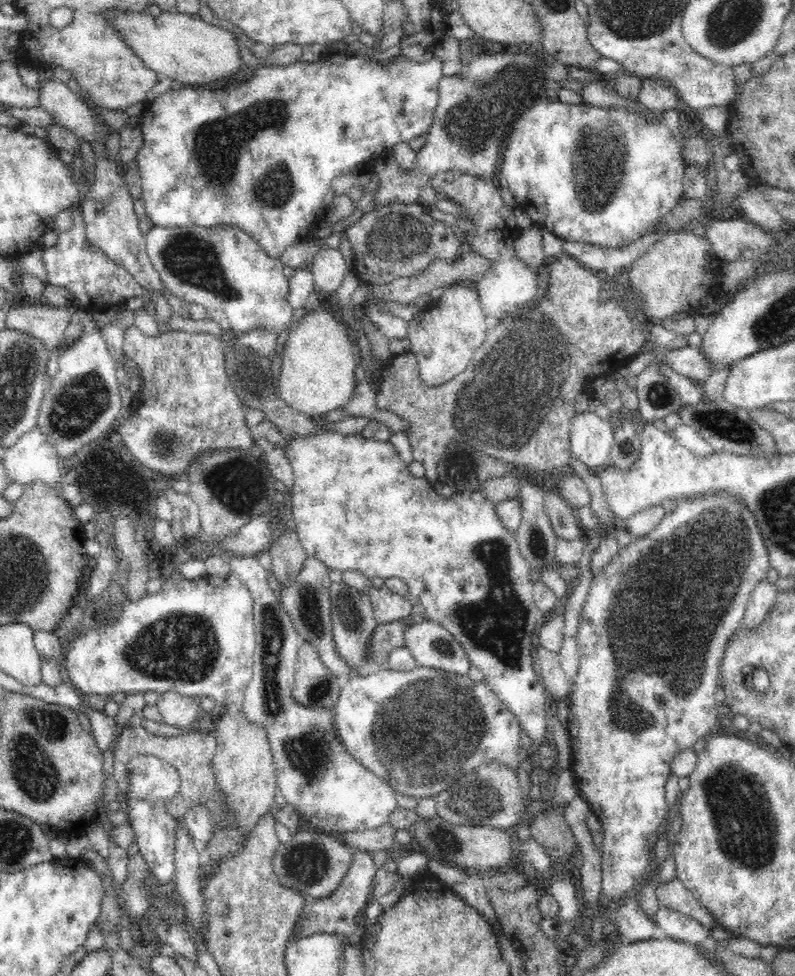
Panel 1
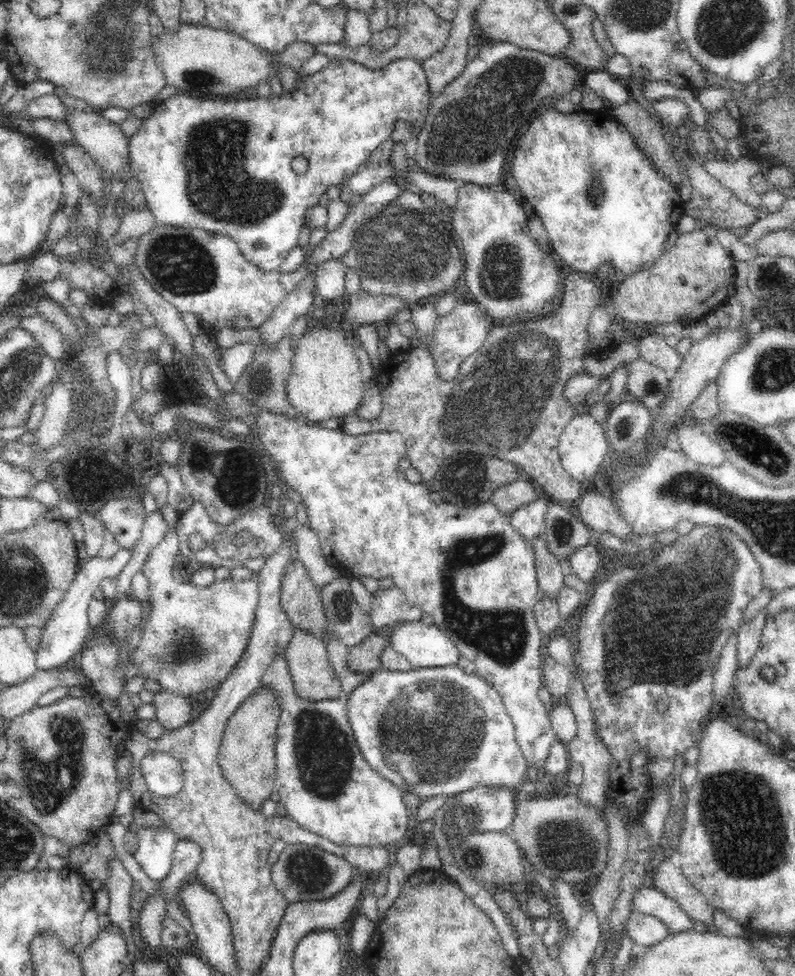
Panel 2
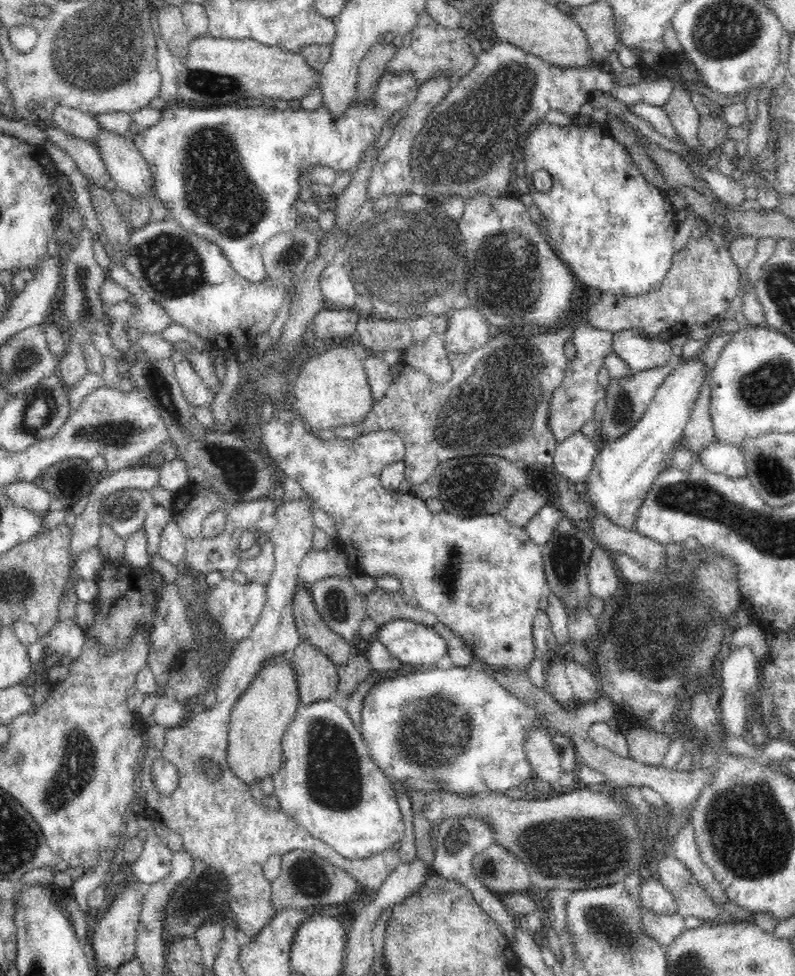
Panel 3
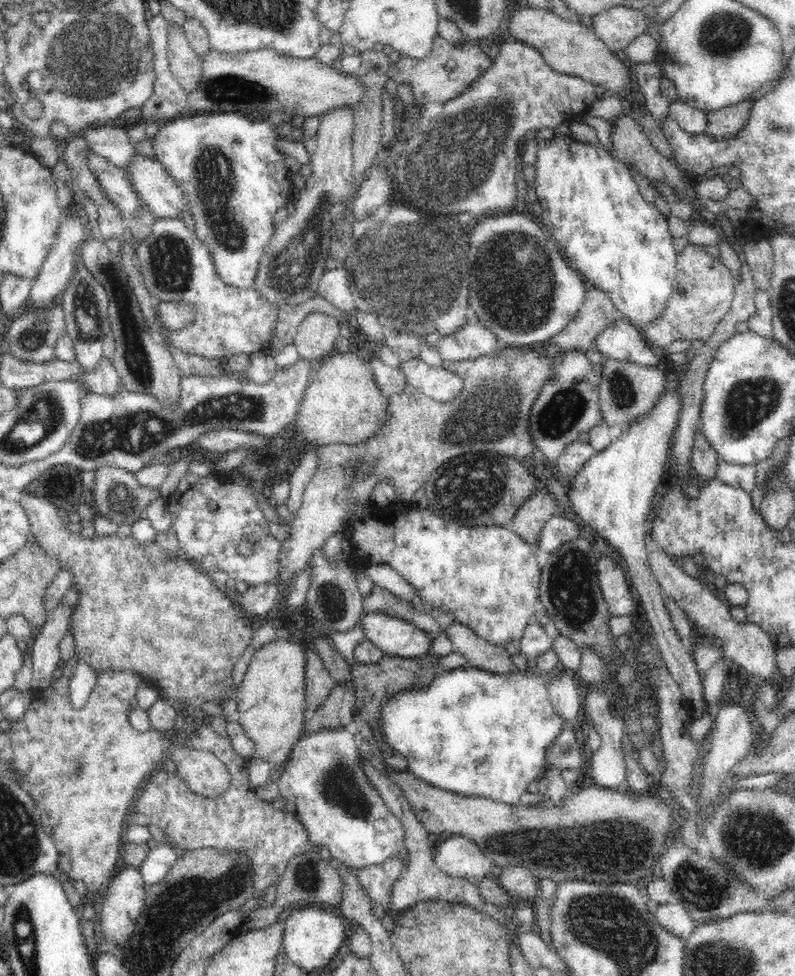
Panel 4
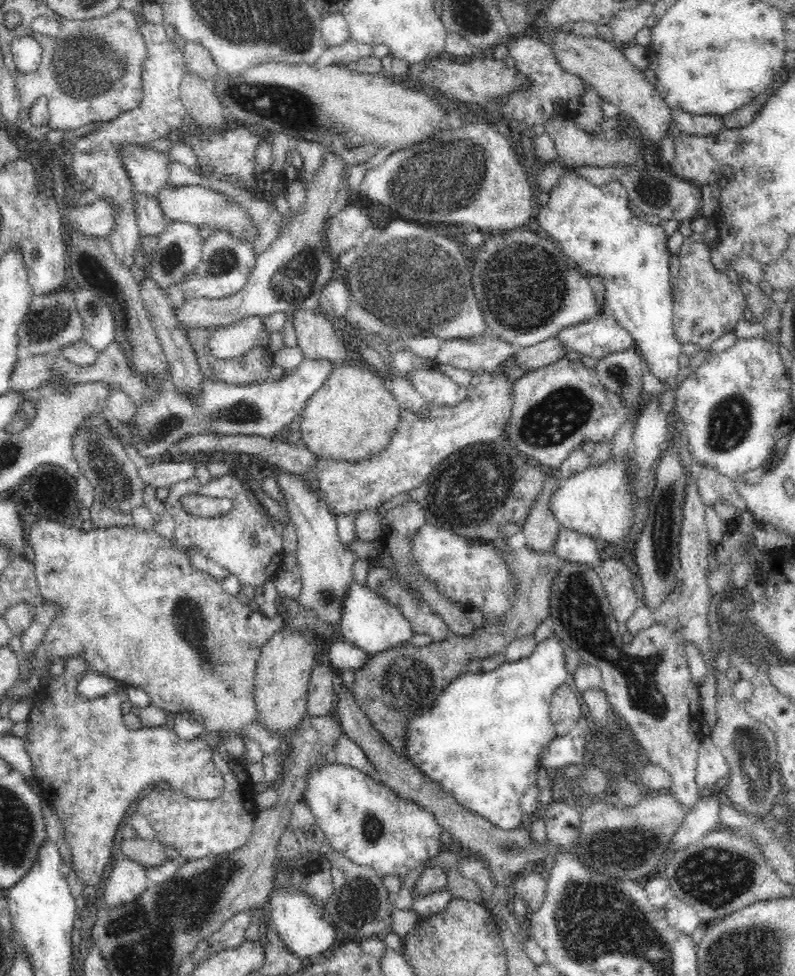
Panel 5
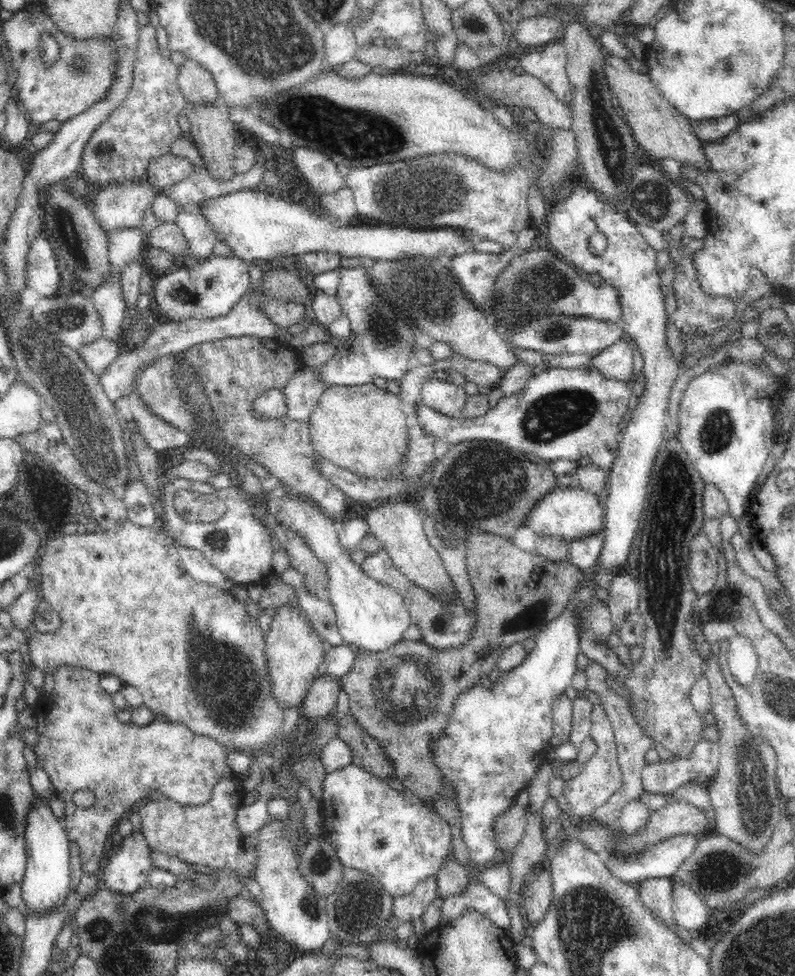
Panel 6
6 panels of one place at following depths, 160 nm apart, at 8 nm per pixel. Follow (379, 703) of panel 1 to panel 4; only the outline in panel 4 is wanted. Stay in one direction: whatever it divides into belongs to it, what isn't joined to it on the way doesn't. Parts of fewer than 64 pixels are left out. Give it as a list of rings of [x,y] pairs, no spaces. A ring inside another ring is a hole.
[[[535,661],[528,664],[526,671],[514,671],[507,675],[500,675],[500,673],[492,673],[490,671],[474,668],[474,667],[460,667],[443,671],[440,675],[436,676],[428,686],[422,688],[410,688],[410,690],[404,690],[404,692],[398,692],[394,694],[392,698],[388,698],[384,704],[382,704],[381,711],[381,724],[382,736],[386,740],[386,744],[402,754],[407,763],[407,770],[414,775],[414,777],[428,782],[436,788],[453,792],[454,794],[461,794],[462,796],[483,796],[502,804],[509,804],[510,806],[519,806],[520,798],[522,794],[527,791],[528,785],[533,780],[539,780],[542,777],[545,766],[545,752],[551,742],[563,731],[566,722],[562,717],[558,716],[548,696],[548,682],[550,682],[550,675],[542,675],[536,673],[532,667],[535,666]]]

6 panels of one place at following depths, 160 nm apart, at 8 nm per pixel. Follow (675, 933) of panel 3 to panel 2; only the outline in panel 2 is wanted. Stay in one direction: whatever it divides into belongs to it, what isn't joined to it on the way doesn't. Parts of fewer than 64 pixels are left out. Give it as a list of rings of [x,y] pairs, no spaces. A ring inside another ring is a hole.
[[[636,912],[628,917],[626,929],[637,949],[650,949],[671,934],[658,918]]]

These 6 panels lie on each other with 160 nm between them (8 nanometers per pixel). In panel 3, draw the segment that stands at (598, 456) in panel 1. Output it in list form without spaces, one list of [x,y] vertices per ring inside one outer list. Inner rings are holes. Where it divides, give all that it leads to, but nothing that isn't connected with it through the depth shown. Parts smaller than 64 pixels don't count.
[[[580,430],[558,443],[553,456],[554,470],[570,483],[584,483],[594,468],[598,454],[598,446]]]

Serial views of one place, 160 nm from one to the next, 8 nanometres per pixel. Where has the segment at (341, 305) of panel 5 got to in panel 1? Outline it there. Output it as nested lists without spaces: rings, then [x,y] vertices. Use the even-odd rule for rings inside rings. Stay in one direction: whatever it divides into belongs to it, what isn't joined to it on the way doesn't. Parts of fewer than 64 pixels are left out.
[[[336,248],[318,250],[310,266],[314,275],[316,293],[334,292],[340,288],[347,273],[342,253]]]

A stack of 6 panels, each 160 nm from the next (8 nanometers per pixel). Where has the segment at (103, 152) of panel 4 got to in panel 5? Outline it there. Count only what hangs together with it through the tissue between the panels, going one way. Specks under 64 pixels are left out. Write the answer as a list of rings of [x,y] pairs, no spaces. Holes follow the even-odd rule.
[[[127,144],[121,147],[122,165],[137,192],[146,196],[156,194],[168,184],[168,153],[154,151],[139,144]]]

